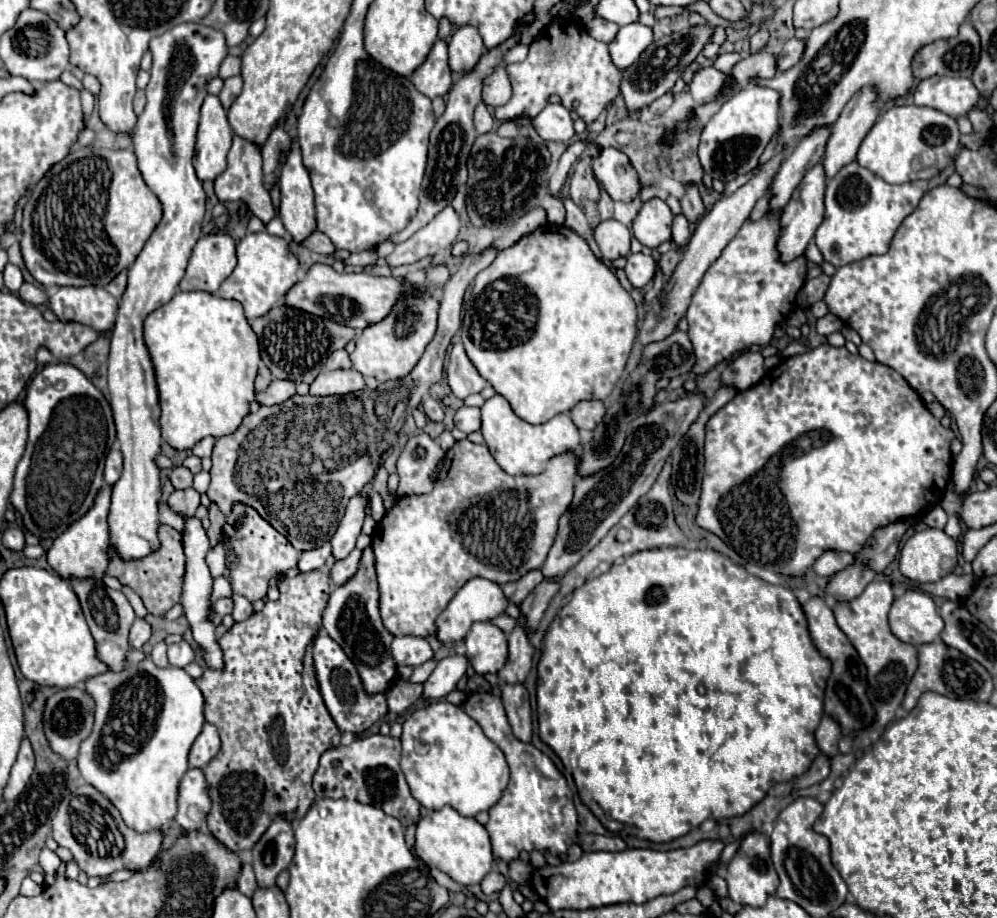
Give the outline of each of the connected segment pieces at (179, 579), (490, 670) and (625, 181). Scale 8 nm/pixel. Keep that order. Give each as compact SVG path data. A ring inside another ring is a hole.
M162 524L160 540L162 540L162 546L152 556L148 556L144 560L134 560L132 564L124 564L122 560L112 558L108 572L106 572L108 576L118 578L122 584L128 584L142 598L146 610L150 614L158 614L158 616L166 614L176 602L180 602L184 572L186 572L186 556L184 556L182 536L174 528ZM146 576L152 576L152 578L146 578Z
M492 622L472 624L466 640L466 658L476 674L496 674L508 658L508 642L504 632Z
M602 148L592 160L592 168L612 200L628 200L640 192L630 160L618 150Z

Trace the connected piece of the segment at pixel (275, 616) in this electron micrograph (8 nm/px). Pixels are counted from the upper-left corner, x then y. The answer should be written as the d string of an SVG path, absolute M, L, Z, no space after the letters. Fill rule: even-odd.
M322 570L304 572L296 578L280 582L278 590L278 600L268 600L260 612L252 614L244 622L234 622L234 626L218 638L218 646L226 652L222 670L208 668L204 656L200 656L202 650L196 648L196 662L202 666L204 674L194 682L204 694L204 718L218 728L222 740L218 756L204 768L208 794L212 800L208 830L218 842L236 854L252 850L274 818L288 822L296 820L300 798L304 798L304 812L308 812L316 800L312 778L318 770L318 760L326 750L340 746L340 730L336 728L324 702L318 698L304 700L302 690L302 658L308 644L320 634L320 620L330 594L330 576Z

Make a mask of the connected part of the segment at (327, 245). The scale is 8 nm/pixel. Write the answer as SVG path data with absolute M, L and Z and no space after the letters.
M314 232L314 234L304 242L304 246L306 246L308 250L318 252L318 254L334 254L334 252L336 252L336 246L332 244L332 240L330 240L326 234L322 234L322 232Z

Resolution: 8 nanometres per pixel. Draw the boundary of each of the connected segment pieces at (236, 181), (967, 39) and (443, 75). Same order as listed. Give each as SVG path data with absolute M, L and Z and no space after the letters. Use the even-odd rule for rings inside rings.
M234 136L232 148L228 152L228 168L220 176L216 176L216 180L214 180L214 192L216 192L216 196L218 196L220 202L246 200L250 204L254 216L258 216L264 224L268 224L276 216L270 192L264 188L264 182L262 182L260 150L254 144L250 144L244 138L240 138L240 136Z
M966 20L960 26L960 34L950 40L938 40L928 48L922 48L912 62L914 76L918 80L930 76L966 76L970 78L980 56L980 38L972 24Z
M438 40L432 46L426 62L412 74L412 84L431 100L448 93L452 80L450 80L446 42Z

